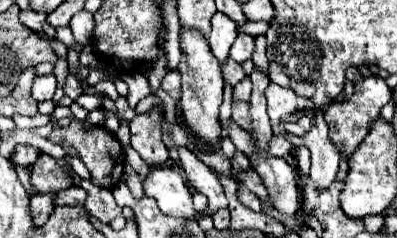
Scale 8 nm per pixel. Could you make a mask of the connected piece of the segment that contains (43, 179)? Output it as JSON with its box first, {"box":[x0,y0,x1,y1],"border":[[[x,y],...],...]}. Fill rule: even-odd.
{"box":[31,153,71,193],"border":[[[45,153],[45,159],[37,159],[31,167],[31,183],[35,193],[61,191],[71,185],[71,177],[63,175],[63,167],[57,163],[57,159]]]}

